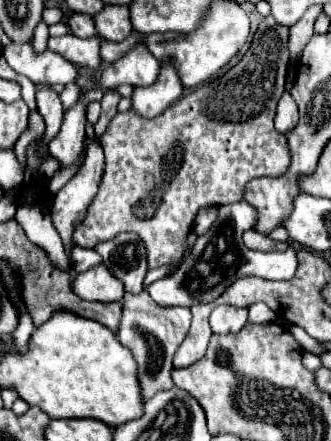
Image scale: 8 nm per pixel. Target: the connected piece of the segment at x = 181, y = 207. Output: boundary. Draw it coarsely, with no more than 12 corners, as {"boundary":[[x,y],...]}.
{"boundary":[[290,28],[156,118],[116,114],[72,240],[178,264],[200,206],[282,176]]}

